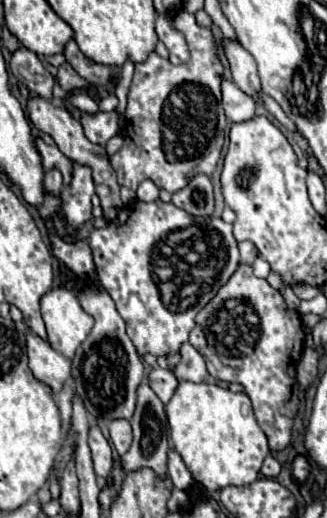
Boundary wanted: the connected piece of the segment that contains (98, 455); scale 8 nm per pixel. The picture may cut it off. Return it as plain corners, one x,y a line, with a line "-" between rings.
92,427
88,431
88,445
90,445
90,451
92,451
92,463
94,463
96,475
106,477
112,469
114,457
112,457
112,447
108,445
108,441
104,439
104,435
98,427

